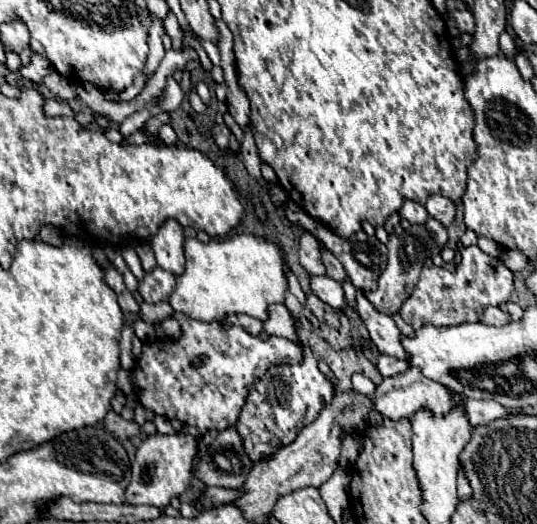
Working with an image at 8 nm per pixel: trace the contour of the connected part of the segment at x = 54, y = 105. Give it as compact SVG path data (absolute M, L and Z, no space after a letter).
M45 94L43 114L45 114L45 116L71 116L71 114L73 114L73 110L71 110L67 104L61 104L55 96Z

